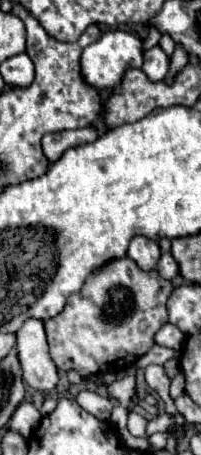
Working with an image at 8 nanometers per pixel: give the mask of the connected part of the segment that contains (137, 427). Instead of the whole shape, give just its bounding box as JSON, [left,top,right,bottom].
[127,412,147,436]

